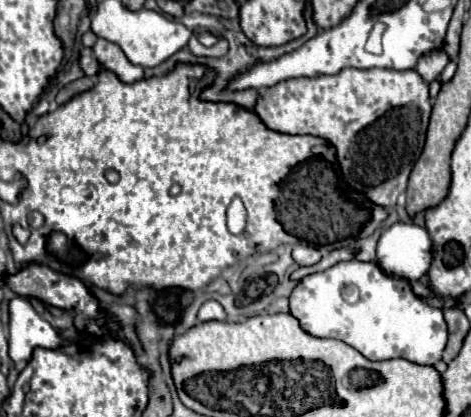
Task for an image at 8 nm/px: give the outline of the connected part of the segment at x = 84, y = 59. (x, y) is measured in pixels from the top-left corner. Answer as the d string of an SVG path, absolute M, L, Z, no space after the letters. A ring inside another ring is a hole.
M83 48L79 54L79 66L85 72L85 76L97 76L97 72L101 70L99 60L93 54L93 48Z

